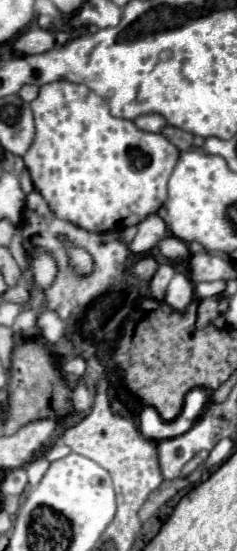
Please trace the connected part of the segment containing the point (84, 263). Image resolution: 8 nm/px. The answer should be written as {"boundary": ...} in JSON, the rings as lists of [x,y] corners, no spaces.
{"boundary":[[[68,245],[68,253],[70,253],[70,263],[72,263],[72,267],[76,269],[78,275],[88,275],[88,273],[92,273],[94,261],[92,261],[92,257],[90,257],[84,249],[78,249],[78,247]]]}

